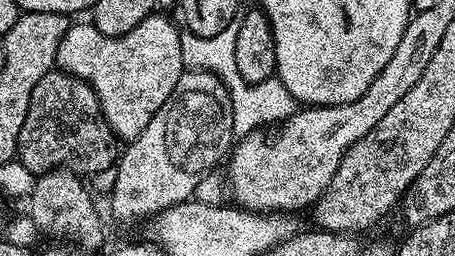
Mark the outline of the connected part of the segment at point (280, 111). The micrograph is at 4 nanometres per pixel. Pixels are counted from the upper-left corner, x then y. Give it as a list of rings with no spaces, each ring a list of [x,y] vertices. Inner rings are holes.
[[[185,31],[181,32],[181,37],[183,68],[211,71],[228,89],[235,136],[250,135],[253,131],[261,131],[271,125],[283,123],[289,115],[294,114],[296,100],[292,93],[288,93],[288,89],[284,89],[284,85],[277,77],[259,83],[249,83],[244,81],[244,77],[234,75],[234,71],[230,71],[230,43],[236,44],[234,32],[228,33],[228,37],[224,37],[220,42],[207,44],[197,44]]]

